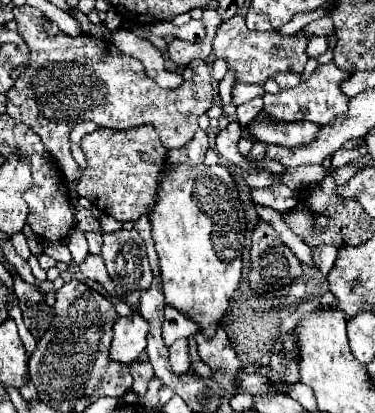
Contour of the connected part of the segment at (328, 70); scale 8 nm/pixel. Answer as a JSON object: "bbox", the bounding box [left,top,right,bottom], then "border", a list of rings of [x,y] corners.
{"bbox":[264,60,352,126],"border":[[[334,60],[328,64],[320,64],[312,72],[312,76],[306,82],[298,84],[296,88],[282,90],[278,94],[264,94],[264,114],[270,116],[278,124],[290,124],[290,122],[302,122],[302,120],[314,122],[318,126],[334,124],[340,116],[346,116],[346,112],[348,112],[350,98],[342,92],[340,86],[350,76],[352,76],[352,72],[336,66]]]}

